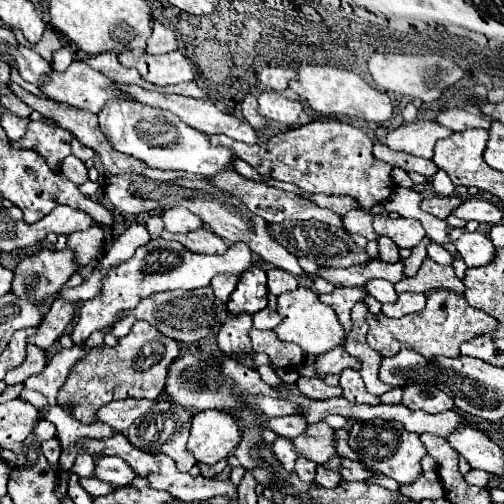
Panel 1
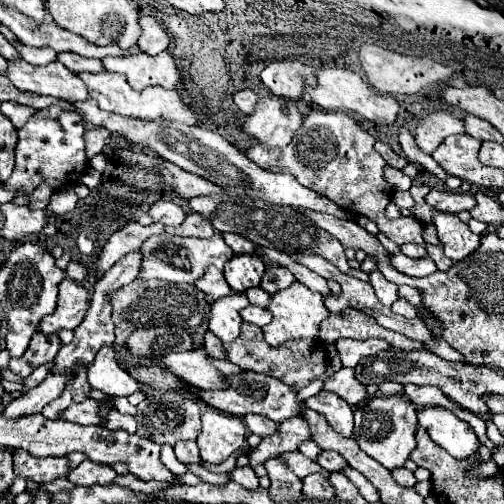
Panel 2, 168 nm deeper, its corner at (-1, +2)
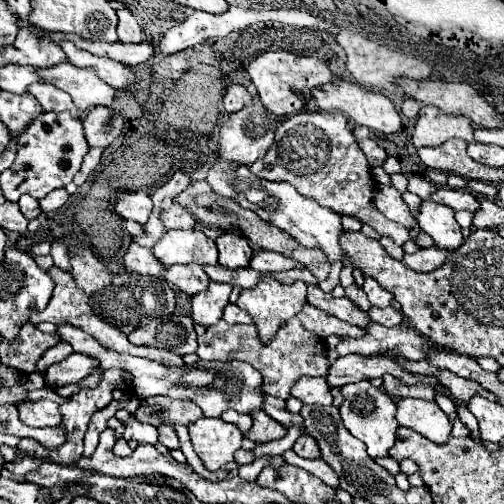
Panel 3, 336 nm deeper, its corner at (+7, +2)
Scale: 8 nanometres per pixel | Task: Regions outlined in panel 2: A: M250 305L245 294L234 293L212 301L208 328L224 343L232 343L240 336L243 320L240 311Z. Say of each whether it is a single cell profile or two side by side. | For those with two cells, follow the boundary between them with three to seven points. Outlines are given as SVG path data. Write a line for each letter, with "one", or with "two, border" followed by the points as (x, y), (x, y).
A: one

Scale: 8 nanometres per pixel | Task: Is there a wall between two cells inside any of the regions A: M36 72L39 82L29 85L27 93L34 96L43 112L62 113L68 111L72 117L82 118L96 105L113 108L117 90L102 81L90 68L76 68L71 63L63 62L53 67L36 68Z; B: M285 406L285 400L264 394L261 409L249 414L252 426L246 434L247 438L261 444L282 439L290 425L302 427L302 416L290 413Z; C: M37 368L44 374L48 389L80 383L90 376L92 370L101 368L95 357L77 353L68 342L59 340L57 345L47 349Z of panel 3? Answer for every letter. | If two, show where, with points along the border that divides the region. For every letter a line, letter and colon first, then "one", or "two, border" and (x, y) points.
A: two, border (38, 82), (53, 84), (63, 90), (71, 98), (73, 104), (82, 115)
B: two, border (262, 407), (269, 416), (286, 428)
C: two, border (75, 352), (72, 352), (62, 360), (54, 362), (44, 374)

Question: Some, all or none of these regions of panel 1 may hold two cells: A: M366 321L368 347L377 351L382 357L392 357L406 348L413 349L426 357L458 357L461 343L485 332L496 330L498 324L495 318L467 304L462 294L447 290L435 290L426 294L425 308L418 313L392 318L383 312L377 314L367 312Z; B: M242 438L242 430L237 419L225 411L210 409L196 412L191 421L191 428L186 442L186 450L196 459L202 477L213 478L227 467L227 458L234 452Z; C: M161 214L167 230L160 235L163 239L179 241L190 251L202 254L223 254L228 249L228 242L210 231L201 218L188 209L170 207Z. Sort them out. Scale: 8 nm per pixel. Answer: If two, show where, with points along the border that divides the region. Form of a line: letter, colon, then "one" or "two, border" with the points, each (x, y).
A: one
B: two, border (225, 460), (221, 459), (212, 464), (197, 462)
C: two, border (203, 226), (199, 225), (184, 233), (167, 231)

